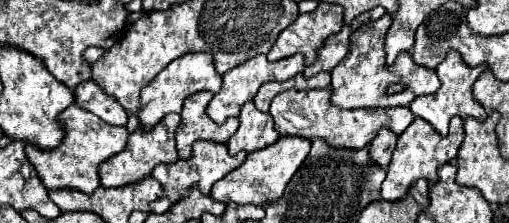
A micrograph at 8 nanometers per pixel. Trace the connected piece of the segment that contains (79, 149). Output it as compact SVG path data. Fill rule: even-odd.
M79 105L67 107L61 117L65 125L65 139L63 143L53 149L53 151L41 151L33 145L25 145L25 153L29 163L35 167L39 179L43 185L53 191L53 189L77 189L81 193L91 195L99 187L99 165L113 157L115 153L121 153L127 147L129 133L125 127L113 127L107 125L105 121L97 119L93 113L85 111Z

